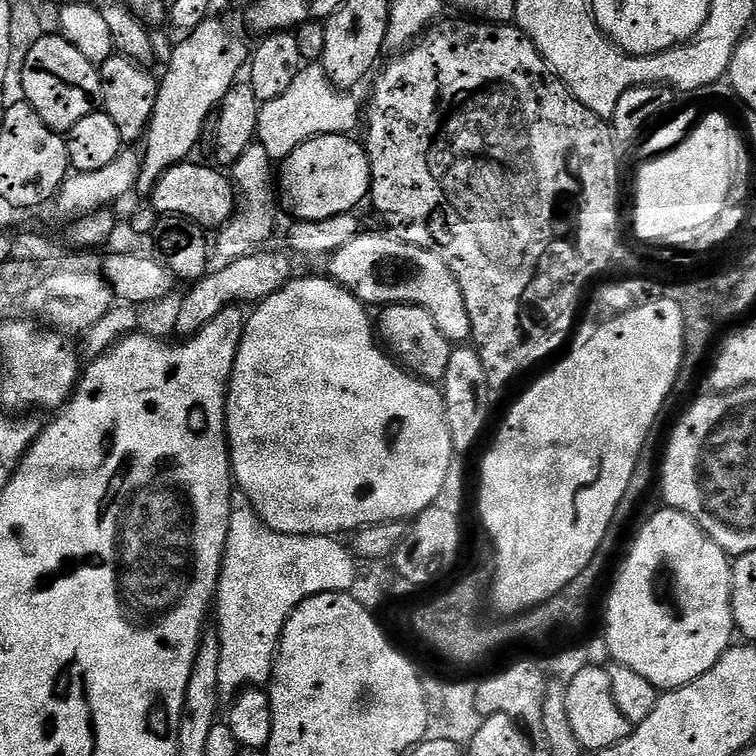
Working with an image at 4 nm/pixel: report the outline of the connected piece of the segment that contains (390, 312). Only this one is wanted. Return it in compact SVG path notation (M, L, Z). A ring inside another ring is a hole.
M389 304L378 316L378 336L383 347L413 376L429 382L443 381L446 366L450 362L453 341L438 330L438 322L426 308L419 308L416 304Z

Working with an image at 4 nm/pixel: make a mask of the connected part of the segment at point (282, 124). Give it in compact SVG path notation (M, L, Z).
M309 63L301 67L298 78L281 96L261 103L256 140L269 156L283 158L316 136L355 133L362 124L362 104L352 96L355 95L351 91L332 85L323 66Z

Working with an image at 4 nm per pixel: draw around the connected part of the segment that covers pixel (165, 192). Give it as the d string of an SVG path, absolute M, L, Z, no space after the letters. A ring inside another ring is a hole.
M185 162L176 164L170 170L164 172L163 178L158 181L156 187L150 193L151 207L155 208L157 213L165 216L185 216L194 222L201 224L205 230L219 230L231 219L237 212L238 193L235 184L227 175L219 172L221 169L207 168L204 164L192 164Z

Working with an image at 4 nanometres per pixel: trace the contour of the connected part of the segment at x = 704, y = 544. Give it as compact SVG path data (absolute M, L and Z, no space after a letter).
M665 507L663 511L664 512L654 513L653 516L641 526L640 533L637 534L636 541L633 542L632 549L629 550L628 557L625 558L624 565L621 566L620 573L617 574L616 581L612 584L612 593L608 596L608 609L604 612L604 629L602 629L602 635L606 643L608 643L609 657L611 657L615 663L621 664L622 666L630 666L630 670L635 670L637 674L642 674L642 678L646 678L646 682L650 682L655 688L671 690L694 682L694 678L702 678L702 674L706 674L706 670L710 670L710 666L714 666L714 662L718 662L718 658L722 658L724 651L733 643L733 561L730 559L728 553L723 552L686 514L676 512L670 507Z

